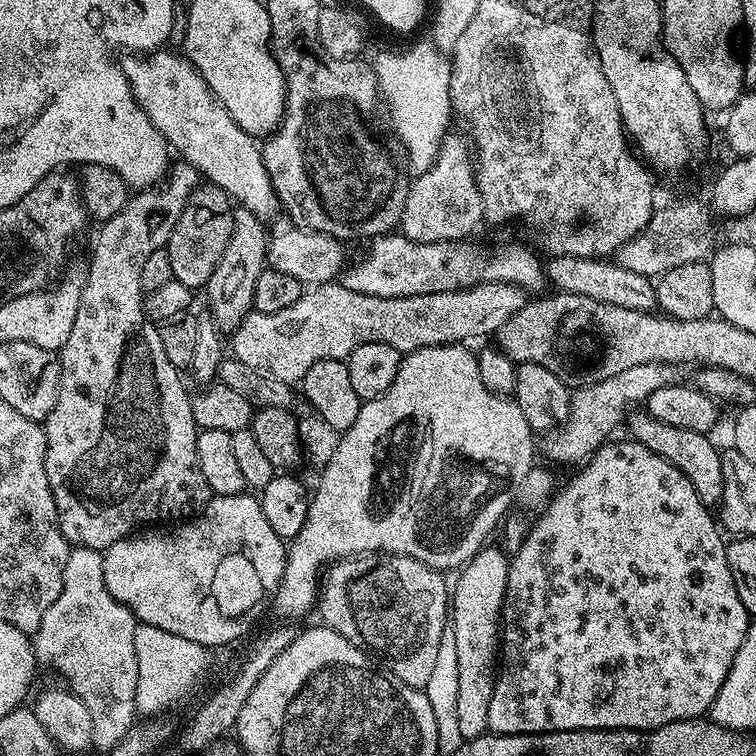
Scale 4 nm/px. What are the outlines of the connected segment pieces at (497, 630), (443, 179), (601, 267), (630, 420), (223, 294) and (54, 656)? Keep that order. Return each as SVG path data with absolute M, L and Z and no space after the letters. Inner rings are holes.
M503 547L481 548L473 554L467 564L459 569L460 577L456 580L456 588L454 584L450 592L450 630L454 634L454 647L458 654L458 727L464 741L473 740L488 732L490 698L494 696L498 649L502 639L502 609L508 581L508 562L509 557Z
M445 135L442 146L438 150L438 158L430 166L430 170L419 173L409 183L406 194L406 206L402 210L399 231L406 238L419 244L437 244L447 240L468 240L471 232L484 220L484 203L482 194L476 185L476 169L469 145L460 136Z
M552 256L546 264L546 280L553 289L570 294L582 294L610 306L626 306L626 310L651 312L657 307L656 289L647 276L624 269L617 262L604 258Z
M644 410L629 411L626 416L626 428L627 426L632 431L629 432L631 439L638 441L639 444L650 450L654 450L654 454L666 458L666 462L670 462L674 466L678 466L678 470L682 470L682 474L690 480L698 498L702 498L704 504L709 506L720 504L722 498L721 449L715 448L708 441L709 437L705 433L682 430L678 426L663 424L648 415L647 411Z
M237 207L233 211L234 230L230 234L230 242L206 285L208 292L207 311L212 313L212 321L221 333L228 334L237 328L249 312L253 311L252 299L254 286L258 282L258 274L264 271L268 256L269 233L264 233L265 221L260 220L250 210Z
M73 547L69 551L66 570L62 574L62 594L58 594L58 598L54 598L54 606L42 614L42 626L31 637L31 641L37 665L49 664L64 679L61 681L72 689L72 693L86 702L86 710L90 710L90 718L94 718L96 736L108 740L106 744L111 749L118 746L122 738L126 738L138 716L138 654L134 654L134 630L138 621L125 604L115 600L110 590L106 590L103 561L103 555L95 548Z

